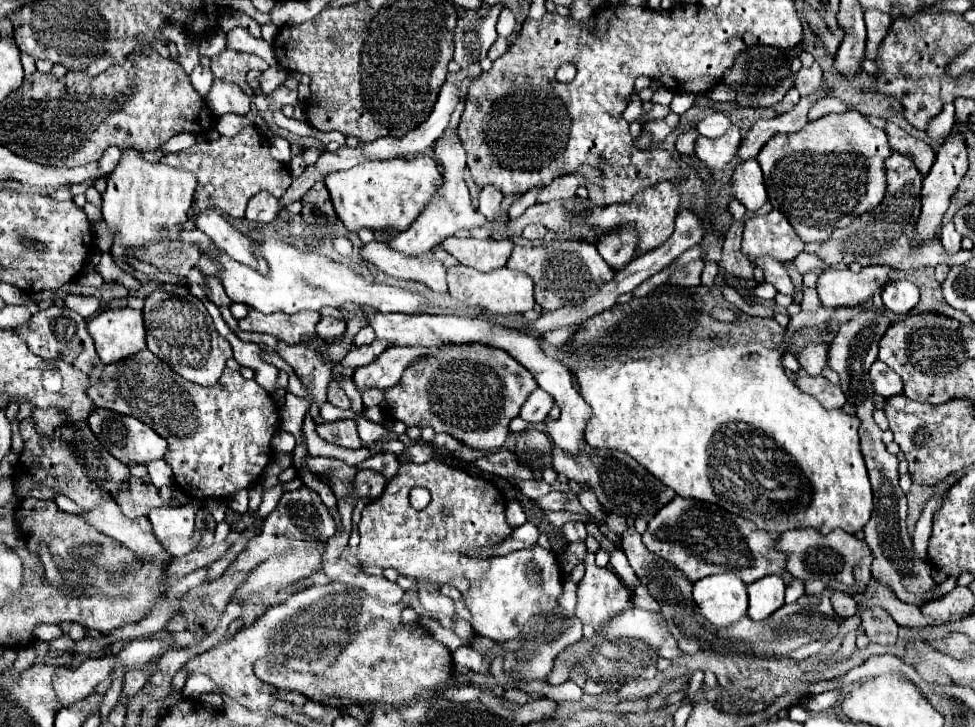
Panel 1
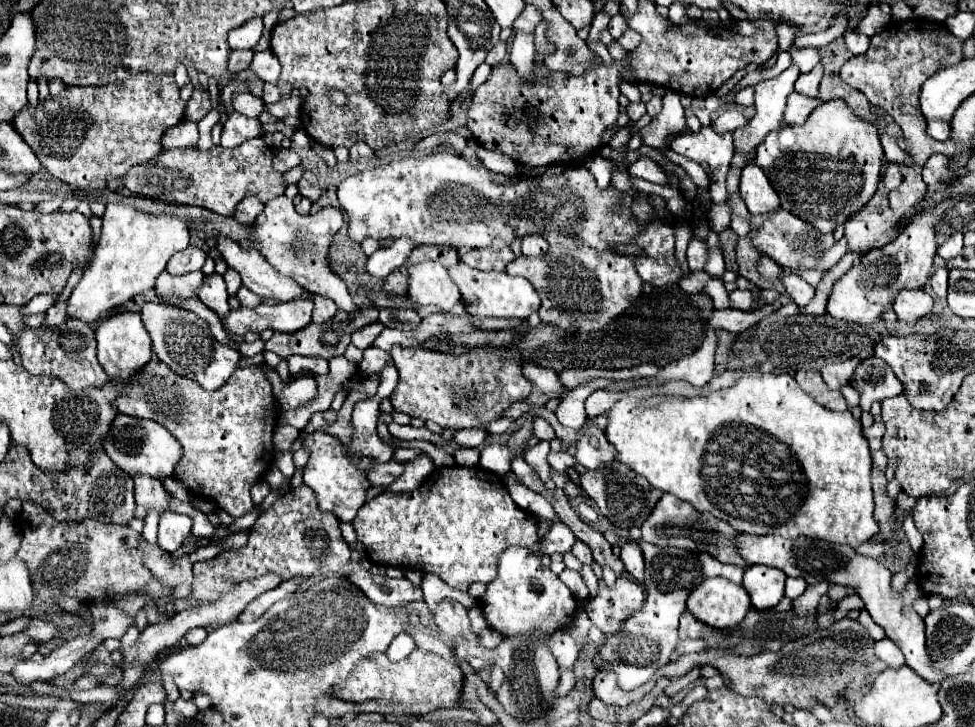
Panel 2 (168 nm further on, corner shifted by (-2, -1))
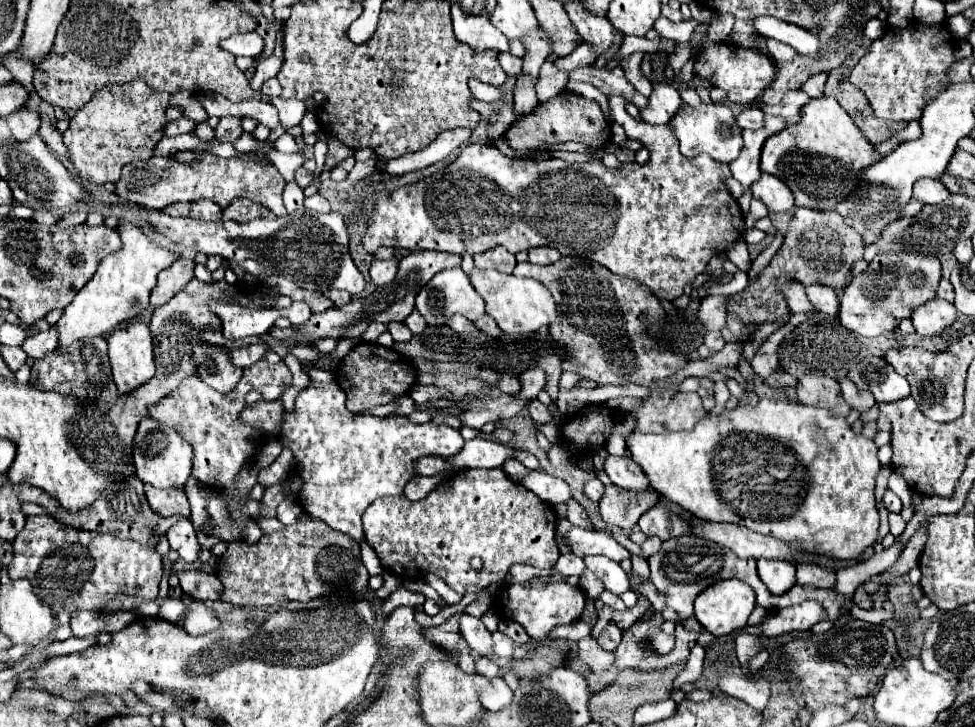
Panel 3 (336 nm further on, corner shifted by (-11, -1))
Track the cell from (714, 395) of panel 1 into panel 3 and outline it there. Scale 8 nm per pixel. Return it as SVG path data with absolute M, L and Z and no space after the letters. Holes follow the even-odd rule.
M760 397L758 407L738 407L732 411L722 411L720 415L706 415L702 421L696 423L692 431L684 433L662 433L662 435L642 435L642 433L632 433L626 439L628 451L640 467L644 467L644 473L648 475L652 487L662 493L666 499L678 503L682 509L688 513L708 519L708 521L720 521L720 523L740 523L756 533L762 535L772 535L784 543L796 543L800 551L812 551L812 553L822 553L834 559L858 559L862 551L878 541L878 527L880 527L880 515L876 509L876 499L874 499L874 479L876 473L880 471L880 461L876 457L878 447L874 445L872 439L866 439L864 435L856 435L850 425L846 423L844 417L834 417L828 415L828 411L820 407L808 407L802 403L790 405L784 401L774 401L768 397Z

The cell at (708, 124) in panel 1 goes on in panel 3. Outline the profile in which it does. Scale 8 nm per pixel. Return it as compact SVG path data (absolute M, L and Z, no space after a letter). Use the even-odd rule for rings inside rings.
M746 107L738 117L738 125L742 129L760 129L764 125L764 113L760 107Z

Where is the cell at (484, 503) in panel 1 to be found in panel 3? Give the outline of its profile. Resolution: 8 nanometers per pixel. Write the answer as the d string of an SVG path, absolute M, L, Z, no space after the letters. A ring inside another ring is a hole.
M502 467L496 469L466 469L452 479L442 481L422 501L408 501L406 497L380 497L364 511L364 539L376 551L382 565L402 581L422 581L426 573L444 579L456 593L478 593L494 581L504 581L514 563L532 565L538 569L554 567L560 557L556 545L556 513L536 493L512 483ZM478 555L484 561L482 571L470 567L470 559Z

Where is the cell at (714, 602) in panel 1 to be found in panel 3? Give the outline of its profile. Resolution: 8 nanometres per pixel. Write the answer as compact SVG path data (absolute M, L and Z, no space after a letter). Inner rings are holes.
M726 579L704 589L694 601L694 617L714 637L744 629L756 607L754 591L740 579Z

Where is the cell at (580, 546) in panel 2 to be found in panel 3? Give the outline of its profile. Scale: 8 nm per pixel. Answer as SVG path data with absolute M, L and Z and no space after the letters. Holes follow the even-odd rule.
M584 557L584 563L586 567L604 583L606 589L610 589L612 593L620 595L624 591L630 589L630 583L628 583L628 575L622 571L620 563L614 563L606 557Z

